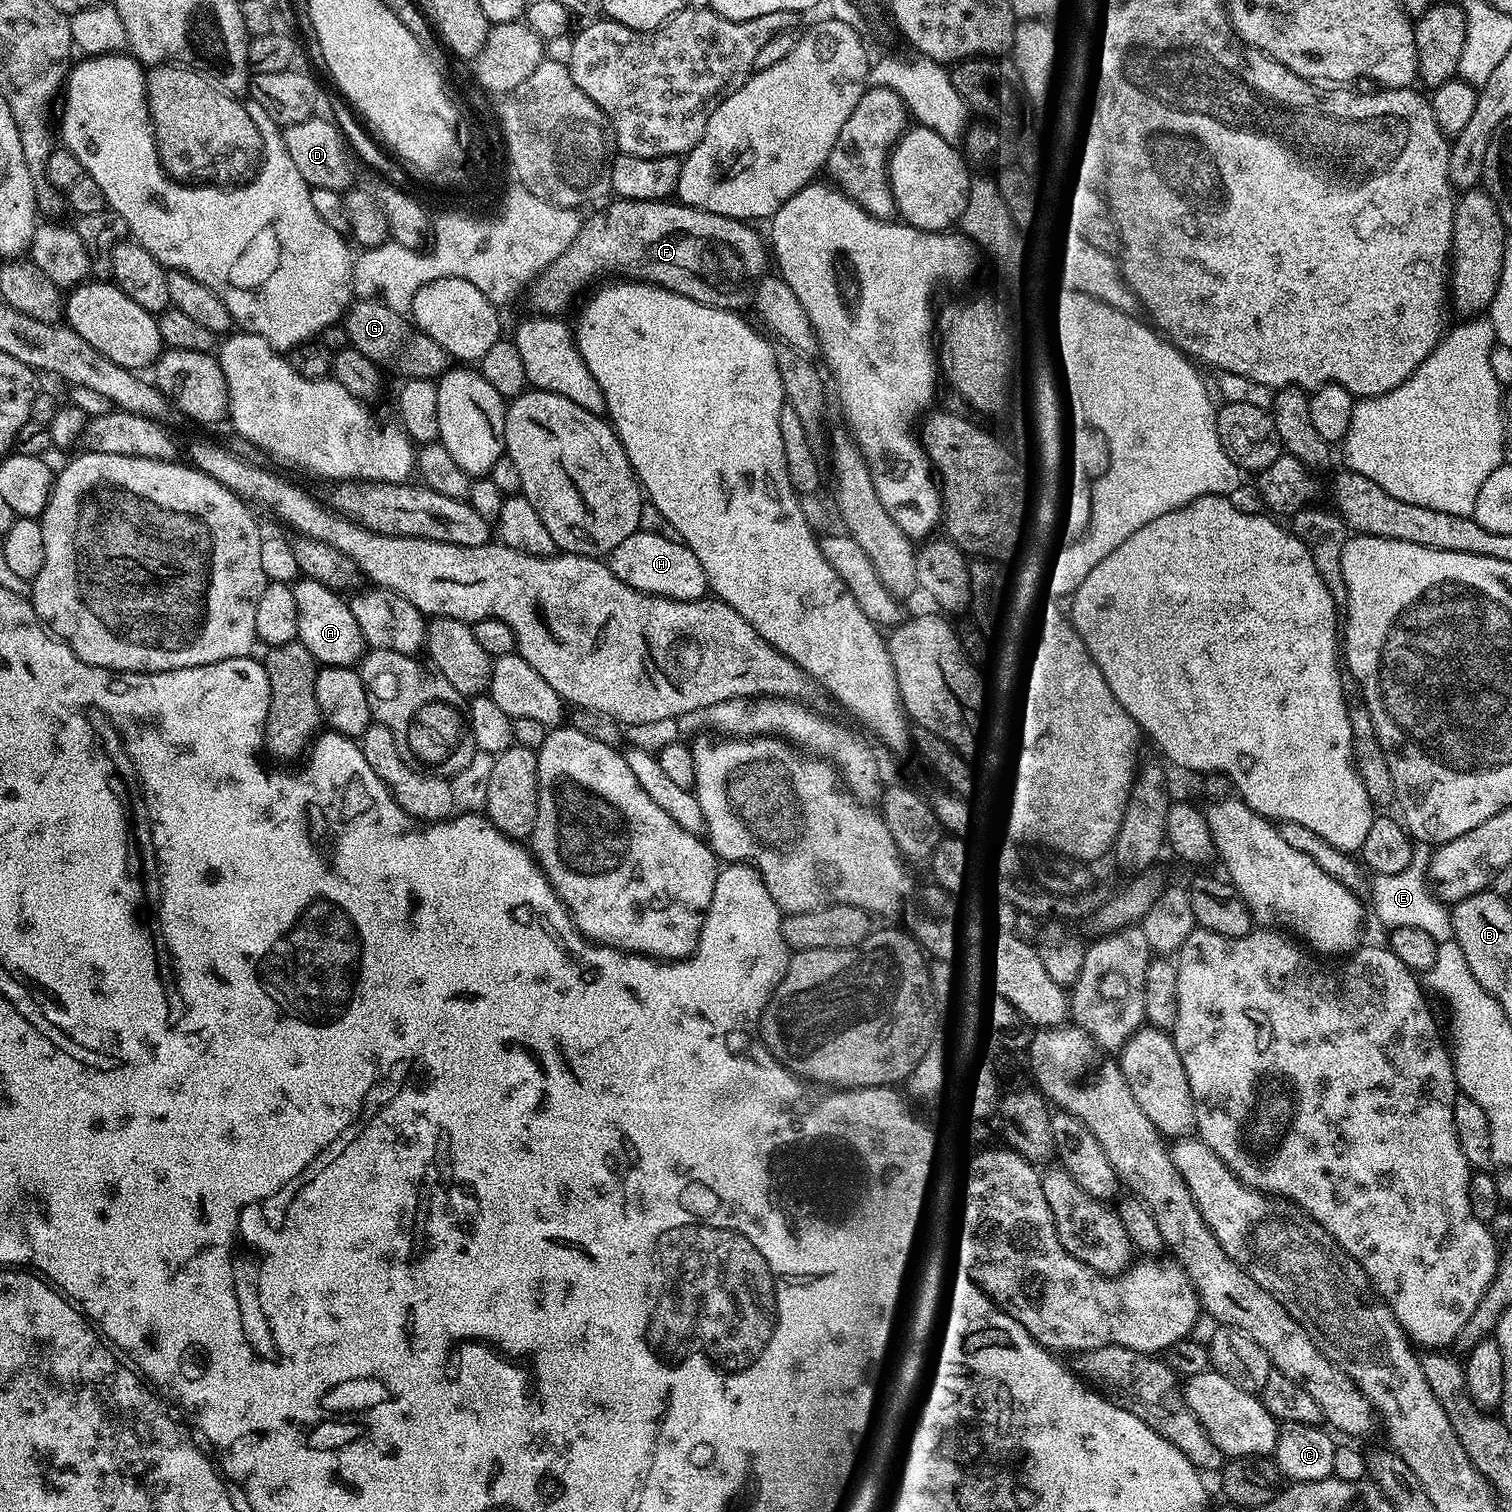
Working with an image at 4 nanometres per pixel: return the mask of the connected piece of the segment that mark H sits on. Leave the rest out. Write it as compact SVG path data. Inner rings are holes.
M638 530L626 538L626 542L618 542L614 550L607 557L606 563L619 580L626 582L626 586L634 586L634 590L648 592L652 596L668 596L672 600L703 600L709 591L708 580L704 577L700 563L689 548L679 539L671 535L659 536L656 532Z

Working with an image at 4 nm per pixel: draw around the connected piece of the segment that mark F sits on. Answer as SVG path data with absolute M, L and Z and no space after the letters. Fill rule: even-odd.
M613 199L609 208L596 212L581 223L578 234L570 246L549 268L544 269L535 281L536 300L548 314L560 314L568 299L575 294L580 284L598 272L610 270L621 272L624 278L637 282L656 284L659 288L682 294L702 306L743 309L743 304L750 300L750 289L765 275L764 267L770 264L766 251L766 240L755 232L751 223L724 216L721 212L708 212L705 208L693 208L690 204L671 202L667 199L634 200Z

